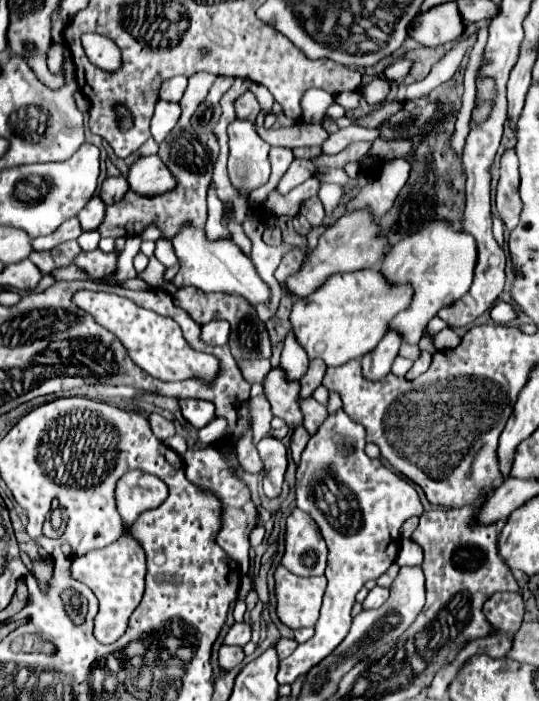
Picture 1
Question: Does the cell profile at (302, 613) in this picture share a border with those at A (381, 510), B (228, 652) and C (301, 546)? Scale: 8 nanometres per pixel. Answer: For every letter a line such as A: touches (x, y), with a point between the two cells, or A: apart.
A: touches (321, 600)
B: apart
C: touches (299, 574)

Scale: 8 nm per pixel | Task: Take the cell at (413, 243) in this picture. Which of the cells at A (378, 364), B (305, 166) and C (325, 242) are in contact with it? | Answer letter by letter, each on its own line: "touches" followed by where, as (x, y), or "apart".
A: touches (397, 333)
B: apart
C: touches (382, 257)

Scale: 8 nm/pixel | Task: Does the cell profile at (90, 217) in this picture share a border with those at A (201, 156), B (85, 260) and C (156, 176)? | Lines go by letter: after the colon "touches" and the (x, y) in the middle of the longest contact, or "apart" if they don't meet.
A: touches (102, 217)
B: apart
C: apart

